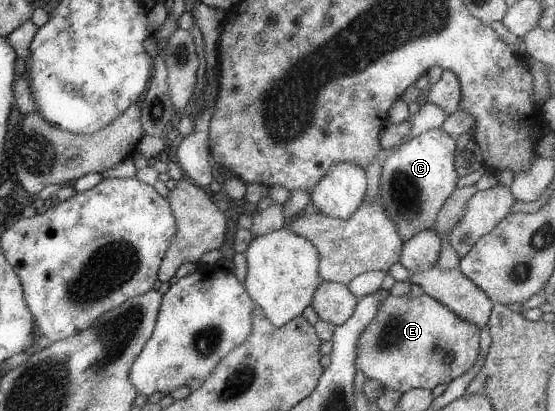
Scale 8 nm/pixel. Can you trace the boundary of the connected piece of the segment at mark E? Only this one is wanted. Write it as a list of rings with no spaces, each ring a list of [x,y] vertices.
[[[425,293],[418,297],[410,294],[398,297],[388,295],[378,305],[377,312],[358,337],[355,367],[361,370],[366,379],[379,382],[383,389],[396,390],[400,393],[415,388],[432,389],[436,384],[448,384],[474,364],[478,331],[476,325],[462,320],[445,305]]]

